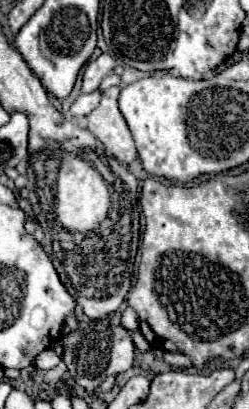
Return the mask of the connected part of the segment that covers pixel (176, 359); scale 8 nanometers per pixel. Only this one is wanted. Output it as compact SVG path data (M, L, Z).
M163 352L163 358L175 370L179 370L179 368L191 368L191 360L185 354L169 354L169 352Z

